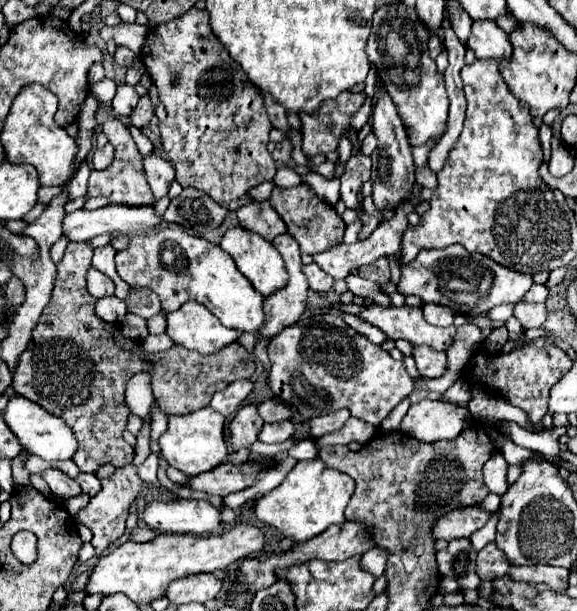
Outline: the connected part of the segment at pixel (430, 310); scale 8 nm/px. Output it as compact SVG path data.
M425 304L423 314L425 314L425 320L433 326L451 326L455 316L451 308L445 308L441 304Z

